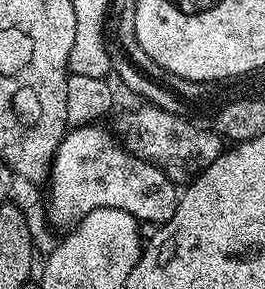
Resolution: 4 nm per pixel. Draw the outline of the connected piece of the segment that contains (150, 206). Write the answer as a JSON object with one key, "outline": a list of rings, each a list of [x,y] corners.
{"outline":[[[72,126],[64,135],[55,154],[55,160],[51,163],[49,182],[45,187],[48,221],[55,227],[70,229],[80,223],[86,215],[93,213],[93,209],[112,207],[129,213],[134,219],[138,219],[144,224],[168,223],[179,204],[180,192],[177,190],[176,184],[159,167],[154,167],[152,163],[146,163],[144,159],[131,155],[119,139],[113,137],[110,130],[107,132],[105,128],[99,126]]]}

